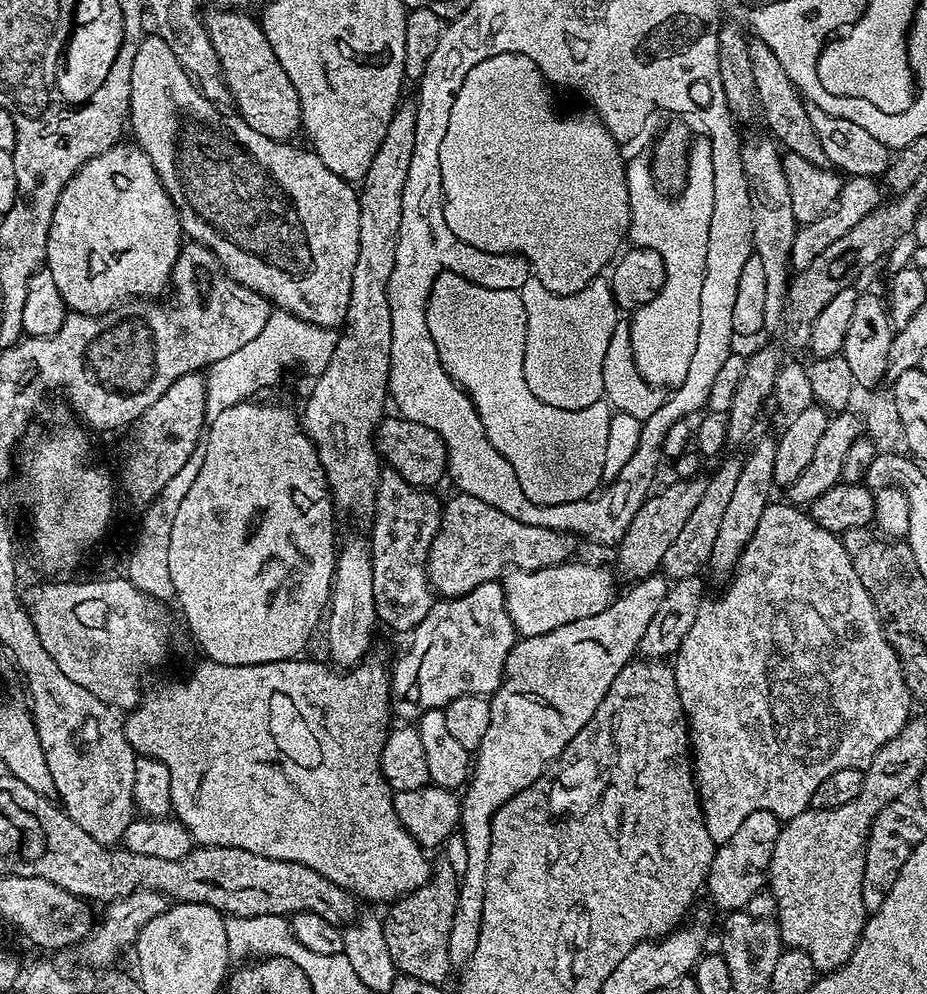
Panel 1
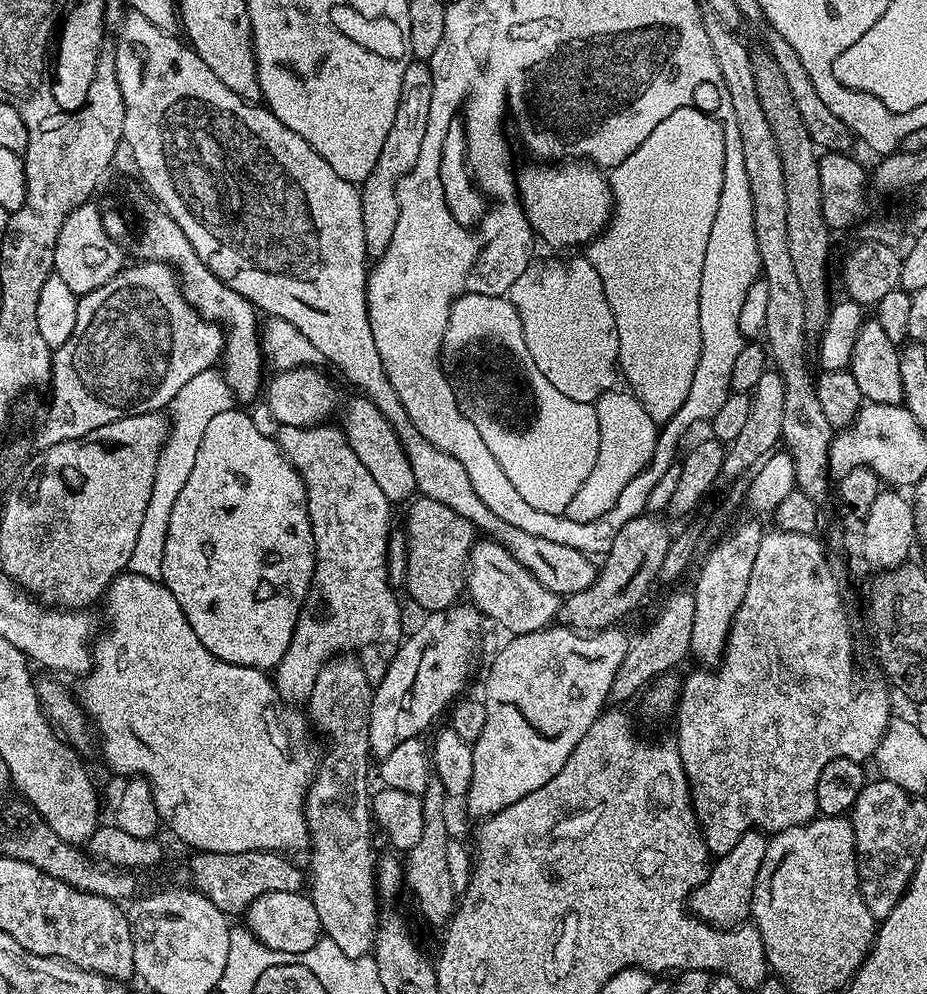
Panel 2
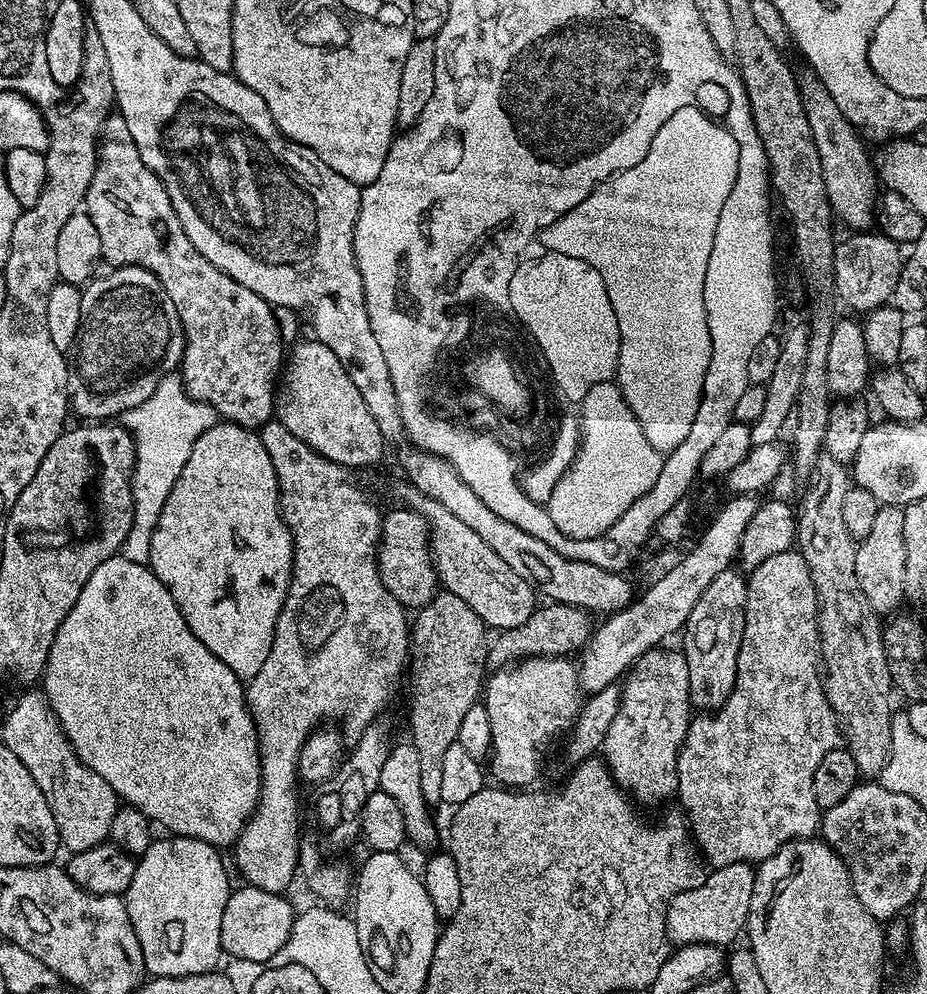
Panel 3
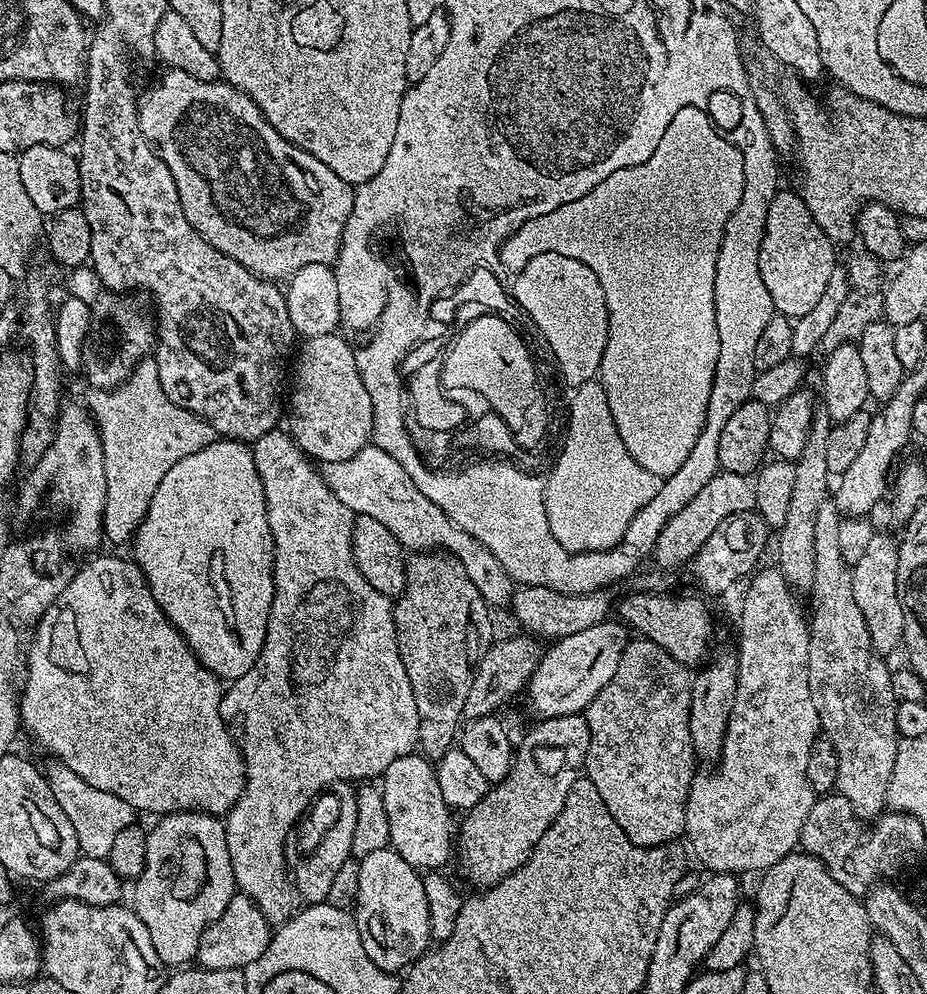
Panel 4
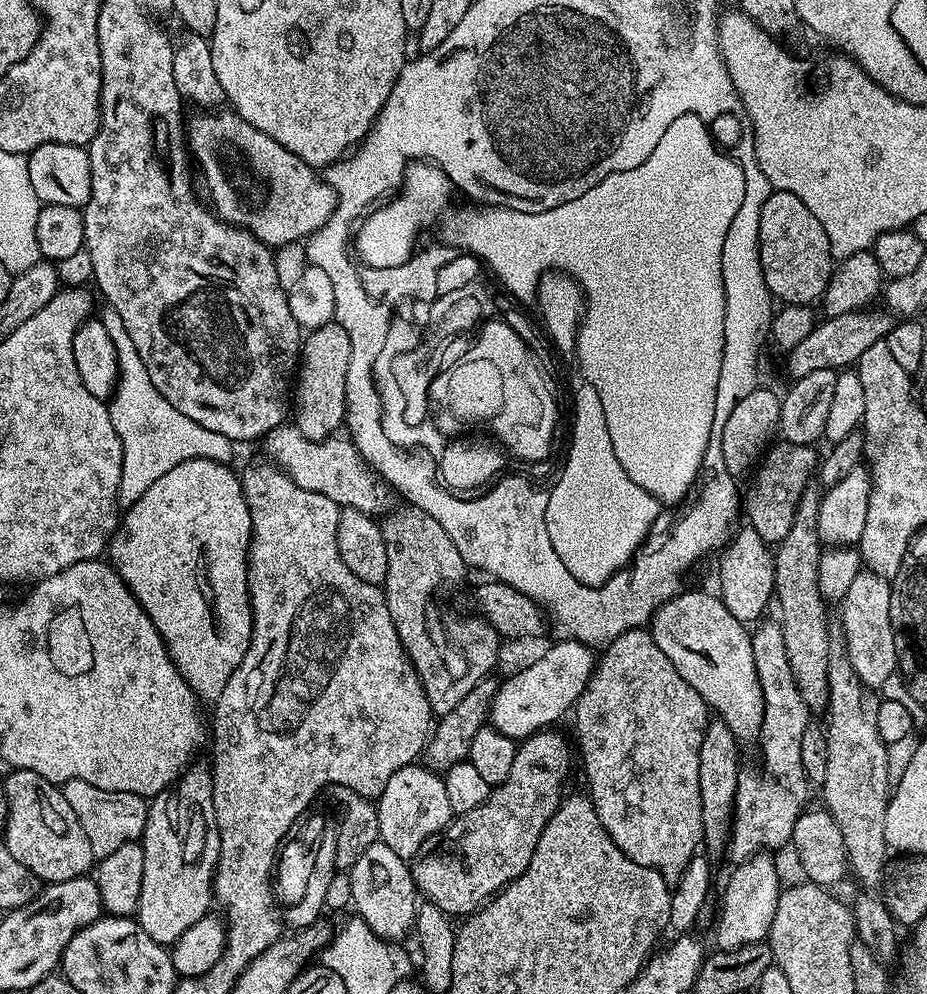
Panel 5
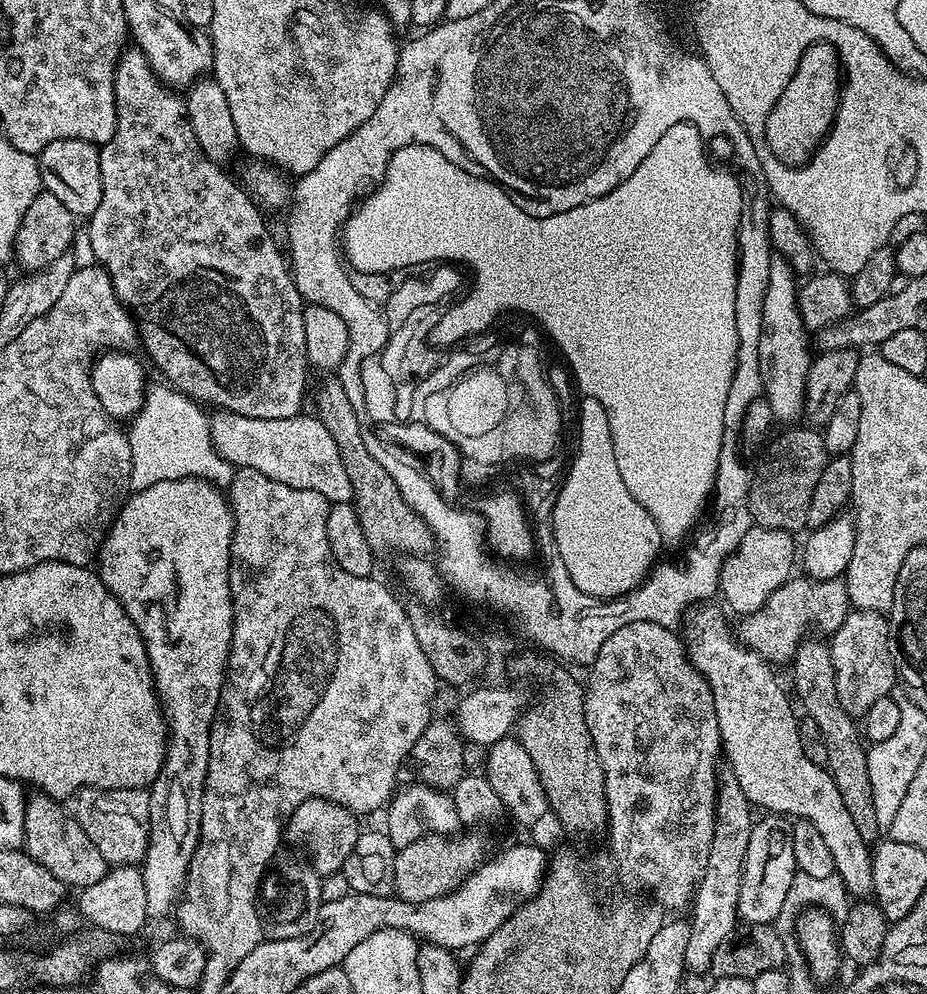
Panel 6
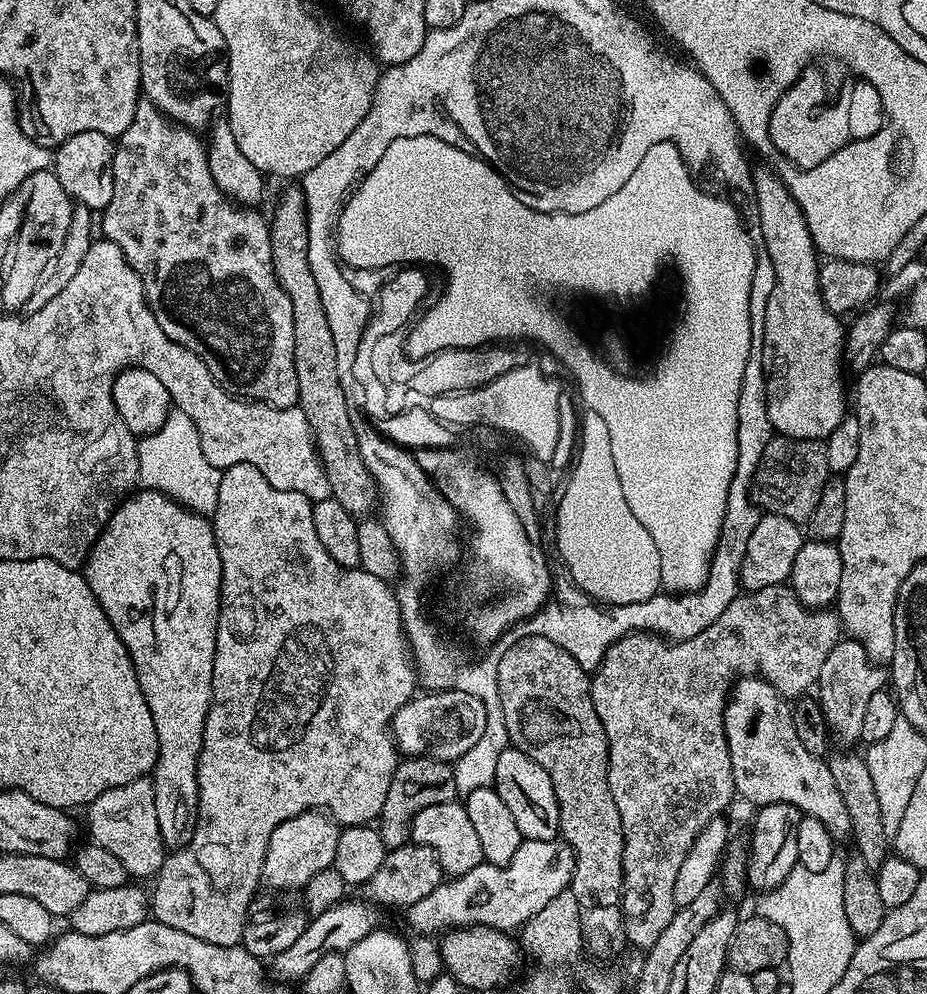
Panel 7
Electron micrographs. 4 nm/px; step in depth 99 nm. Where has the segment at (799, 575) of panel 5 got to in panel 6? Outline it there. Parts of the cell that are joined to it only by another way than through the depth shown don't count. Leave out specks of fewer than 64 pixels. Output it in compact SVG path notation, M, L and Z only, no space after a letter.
M807 637L795 652L795 658L790 662L792 682L805 710L803 713L807 719L817 723L818 730L823 734L827 769L834 778L838 794L841 795L862 840L872 844L879 839L882 822L879 809L874 806L873 792L870 790L867 749L855 719L846 714L845 708L838 701L831 647L825 641L823 643L814 638L820 639Z

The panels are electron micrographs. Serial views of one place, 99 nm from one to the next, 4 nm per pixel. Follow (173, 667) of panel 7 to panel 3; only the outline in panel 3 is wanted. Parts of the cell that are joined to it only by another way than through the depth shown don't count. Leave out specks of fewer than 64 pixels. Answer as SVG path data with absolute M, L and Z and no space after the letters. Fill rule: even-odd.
M218 422L210 430L194 442L194 450L190 450L190 458L186 458L186 466L182 466L182 474L174 482L170 494L164 497L164 505L158 514L158 522L154 530L154 538L150 538L150 558L147 565L152 572L170 590L174 602L178 602L178 610L182 610L182 618L186 618L186 626L194 630L198 642L210 650L241 681L247 682L262 670L266 662L266 654L270 654L270 646L274 642L274 626L278 622L278 614L284 605L288 593L288 583L292 581L292 535L286 526L283 516L280 515L280 487L278 478L274 474L274 462L270 462L270 454L266 454L266 446L262 446L259 435L253 429L244 428L241 424ZM171 834L153 839L152 845L136 860L134 882L123 894L126 914L134 934L138 934L138 946L142 946L144 971L152 978L179 978L202 976L213 971L222 957L220 931L222 914L230 895L228 872L224 860L219 856L217 845L207 844L198 838L173 836Z

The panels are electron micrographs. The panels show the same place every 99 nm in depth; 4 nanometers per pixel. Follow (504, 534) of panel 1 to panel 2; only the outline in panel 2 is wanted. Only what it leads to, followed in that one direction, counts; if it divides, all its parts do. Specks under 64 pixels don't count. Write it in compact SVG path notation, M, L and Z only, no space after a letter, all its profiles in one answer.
M417 495L407 508L408 563L402 584L408 587L409 598L425 613L441 612L457 603L465 591L468 556L478 539L478 529L462 514L454 514L450 506L442 506L429 496Z

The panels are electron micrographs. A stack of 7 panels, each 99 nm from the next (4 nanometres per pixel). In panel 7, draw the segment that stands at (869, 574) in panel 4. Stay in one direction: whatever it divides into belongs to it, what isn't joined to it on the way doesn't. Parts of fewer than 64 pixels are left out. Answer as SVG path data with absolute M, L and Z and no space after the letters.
M851 638L841 639L839 644L830 650L826 662L822 662L822 670L818 681L818 699L820 709L828 723L831 735L845 740L845 745L857 743L862 734L862 721L866 714L866 705L874 694L885 691L886 672L866 654L859 642Z

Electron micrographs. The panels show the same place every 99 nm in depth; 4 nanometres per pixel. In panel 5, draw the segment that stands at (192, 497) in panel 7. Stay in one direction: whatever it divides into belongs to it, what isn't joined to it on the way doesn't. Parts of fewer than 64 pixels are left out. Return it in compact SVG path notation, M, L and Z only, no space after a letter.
M109 311L106 316L108 333L114 342L114 350L120 367L120 379L116 381L116 390L107 405L107 419L114 426L118 441L118 454L122 458L122 478L118 482L116 499L121 509L127 510L162 474L174 470L178 462L187 460L213 460L219 464L231 465L234 441L222 434L214 434L214 430L206 430L206 426L198 426L194 418L186 418L150 382L150 374L146 374L146 366L142 366L142 358L138 358L138 350L134 350L134 342L130 342L130 334L126 334L126 326L122 326L122 318Z

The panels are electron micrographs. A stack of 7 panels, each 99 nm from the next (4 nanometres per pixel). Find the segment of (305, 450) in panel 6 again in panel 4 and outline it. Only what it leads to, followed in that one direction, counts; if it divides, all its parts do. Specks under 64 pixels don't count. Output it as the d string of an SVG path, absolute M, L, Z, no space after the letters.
M369 442L365 448L358 450L358 454L354 454L354 458L323 465L322 475L326 486L330 486L334 498L338 498L342 506L349 508L356 516L369 516L382 522L382 526L386 526L386 530L390 530L390 534L394 534L394 538L398 538L400 545L409 553L439 550L453 556L462 570L466 570L470 582L478 586L478 594L482 594L489 606L496 609L503 604L504 607L511 605L514 581L508 577L506 570L502 570L498 558L494 558L486 546L470 538L470 534L459 528L445 512L438 510L438 506L434 506L434 502L430 502L430 498L418 490L414 478L410 478L410 474L406 474L406 470L402 470L400 463L394 462L386 450Z

